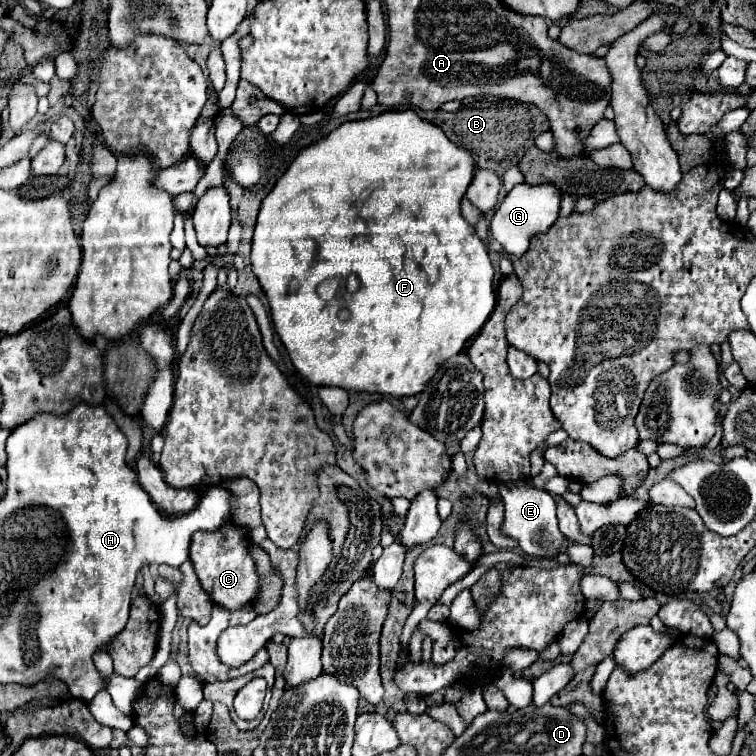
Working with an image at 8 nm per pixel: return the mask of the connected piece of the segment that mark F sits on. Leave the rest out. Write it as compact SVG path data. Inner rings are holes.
M391 110L375 118L343 122L337 130L301 150L299 156L287 168L287 172L277 180L273 190L265 196L257 216L251 264L255 276L261 282L261 288L267 294L275 332L285 344L297 374L305 378L311 386L339 386L345 390L379 392L397 398L415 396L435 376L439 366L447 358L463 352L465 342L479 332L479 328L483 326L483 322L487 320L487 316L495 306L495 290L493 290L493 264L489 260L488 248L477 236L477 232L473 232L473 226L461 216L459 210L461 198L473 176L473 168L475 164L473 158L467 154L467 150L455 146L439 126L419 118L415 110L403 110L403 112ZM389 226L391 228L397 226L399 232L397 234L395 230L389 232L391 230ZM329 278L339 278L339 288L335 298L325 302L317 296L317 286Z

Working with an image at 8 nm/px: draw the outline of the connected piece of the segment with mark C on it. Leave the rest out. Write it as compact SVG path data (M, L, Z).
M227 524L215 534L193 534L189 558L193 562L201 586L215 604L225 606L229 610L237 610L239 606L245 606L255 600L259 588L255 564L247 552L247 536L235 524Z

